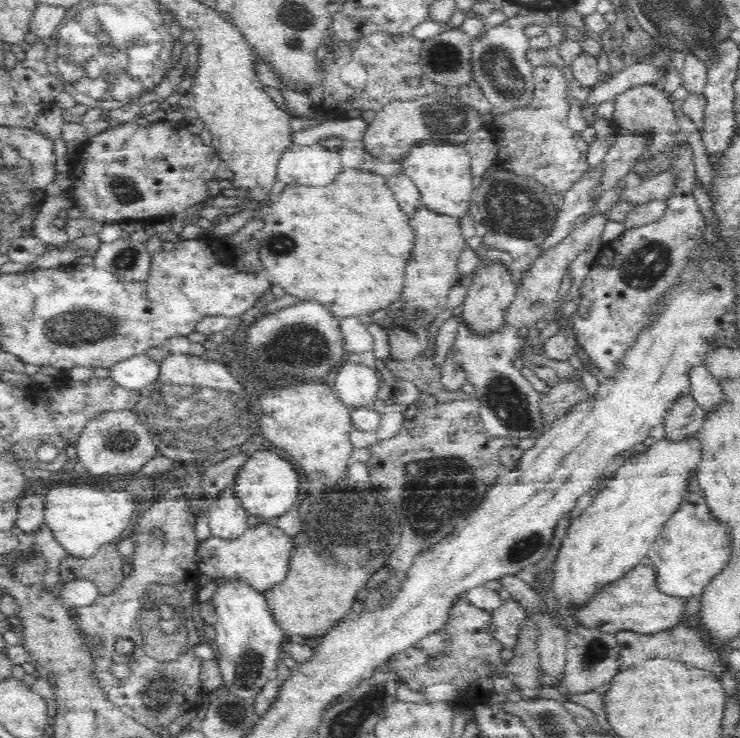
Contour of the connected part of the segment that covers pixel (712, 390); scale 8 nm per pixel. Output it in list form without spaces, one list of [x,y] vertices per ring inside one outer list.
[[[704,362],[692,366],[687,373],[690,379],[691,394],[696,402],[708,411],[722,398],[722,391],[718,386],[718,379],[708,371]]]

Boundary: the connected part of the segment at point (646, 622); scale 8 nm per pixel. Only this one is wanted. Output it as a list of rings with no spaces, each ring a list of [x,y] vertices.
[[[638,565],[620,581],[613,582],[602,591],[597,600],[592,601],[588,608],[582,609],[581,623],[584,627],[598,628],[606,632],[618,634],[632,631],[638,634],[661,633],[682,624],[686,616],[688,598],[666,594],[657,585],[658,573],[653,565]]]

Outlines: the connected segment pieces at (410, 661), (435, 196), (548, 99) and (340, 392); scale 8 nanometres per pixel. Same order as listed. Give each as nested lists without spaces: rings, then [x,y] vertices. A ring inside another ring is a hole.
[[[458,598],[449,614],[441,629],[413,644],[405,652],[390,658],[389,664],[404,675],[405,684],[412,689],[440,682],[457,685],[463,695],[463,706],[473,708],[475,703],[482,703],[494,697],[490,676],[497,670],[502,670],[505,676],[506,664],[501,659],[500,645],[487,633],[486,628],[490,622],[488,612],[466,603],[466,599]],[[432,661],[436,661],[438,666],[432,666]]]
[[[424,141],[406,155],[402,164],[420,193],[421,205],[439,217],[450,218],[460,226],[460,220],[470,212],[475,190],[470,167],[470,155],[462,146],[450,146],[440,141]]]
[[[553,64],[533,67],[535,95],[531,105],[524,110],[512,111],[499,116],[492,123],[492,133],[499,148],[499,164],[516,174],[535,176],[549,189],[548,192],[558,193],[568,191],[568,188],[584,174],[588,168],[585,154],[572,148],[576,141],[574,130],[568,125],[570,102],[568,101],[568,81],[564,77],[564,67]]]
[[[342,362],[334,371],[336,372],[336,377],[332,390],[338,399],[351,409],[372,406],[381,383],[380,375],[375,368]]]

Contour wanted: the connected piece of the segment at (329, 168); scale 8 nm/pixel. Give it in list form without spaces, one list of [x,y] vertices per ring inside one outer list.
[[[291,144],[282,151],[277,178],[286,184],[320,186],[343,168],[336,151],[314,144]]]

